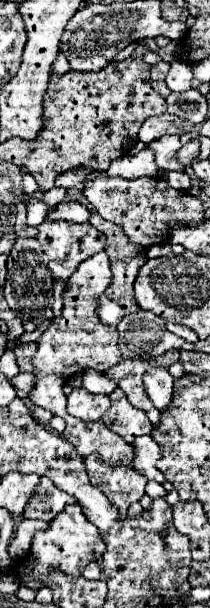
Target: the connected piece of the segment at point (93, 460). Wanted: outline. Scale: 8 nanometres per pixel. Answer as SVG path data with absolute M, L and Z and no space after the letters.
M90 454L86 460L86 472L90 476L90 482L108 496L108 500L118 506L120 516L124 518L128 504L136 502L144 494L146 478L138 474L132 466L124 464L104 464L98 454Z

